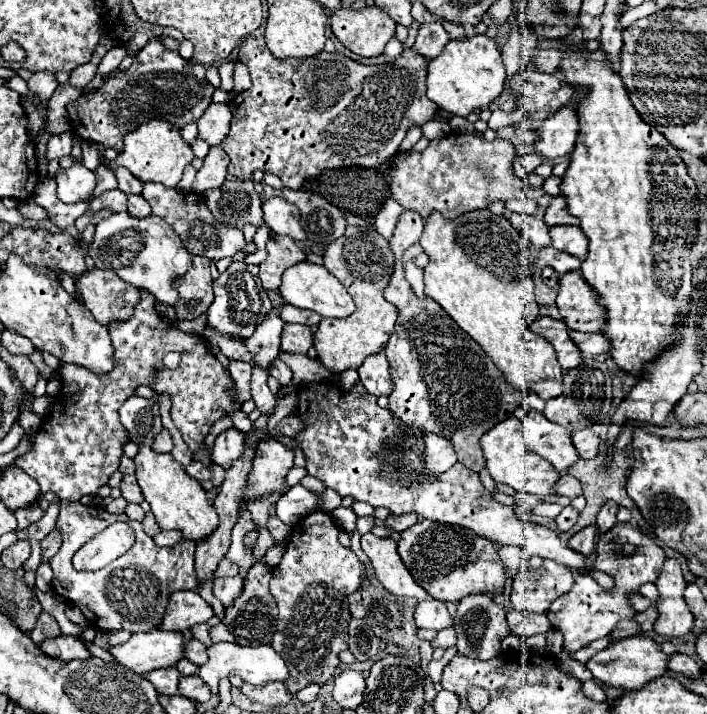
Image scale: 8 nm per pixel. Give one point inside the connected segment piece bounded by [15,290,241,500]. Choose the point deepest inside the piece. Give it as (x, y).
(77, 448)

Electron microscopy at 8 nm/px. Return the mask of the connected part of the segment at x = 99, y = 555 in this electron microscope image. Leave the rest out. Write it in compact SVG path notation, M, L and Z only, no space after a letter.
M111 524L107 532L89 540L72 558L77 570L97 570L119 558L133 546L133 530L127 524Z

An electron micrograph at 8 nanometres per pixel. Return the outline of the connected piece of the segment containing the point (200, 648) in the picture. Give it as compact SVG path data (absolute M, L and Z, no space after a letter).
M189 640L187 642L187 652L185 652L185 658L187 660L191 660L191 662L195 662L195 664L205 664L207 660L209 660L209 656L207 656L207 646L203 644L203 642L199 642L199 640Z

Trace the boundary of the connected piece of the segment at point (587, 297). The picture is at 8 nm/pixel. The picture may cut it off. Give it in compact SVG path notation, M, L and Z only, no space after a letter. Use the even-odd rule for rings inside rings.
M579 270L567 272L559 280L557 308L571 330L603 332L607 310L601 306L597 292L587 284Z

